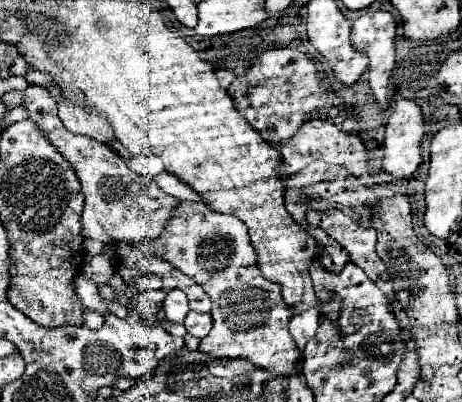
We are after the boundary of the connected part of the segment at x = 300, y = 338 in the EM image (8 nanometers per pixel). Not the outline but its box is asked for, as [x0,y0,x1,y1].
[290,308,320,360]

